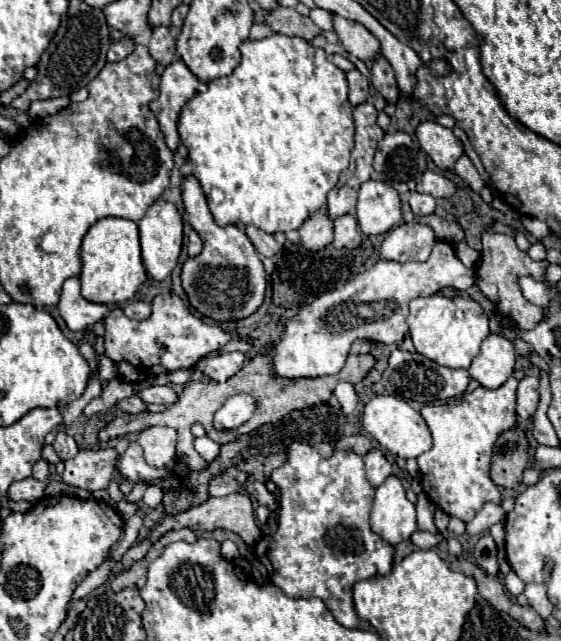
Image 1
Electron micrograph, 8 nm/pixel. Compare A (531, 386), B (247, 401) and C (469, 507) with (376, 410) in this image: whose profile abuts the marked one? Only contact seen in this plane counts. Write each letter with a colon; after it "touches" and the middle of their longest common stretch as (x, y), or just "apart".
A: apart
B: apart
C: touches (429, 431)

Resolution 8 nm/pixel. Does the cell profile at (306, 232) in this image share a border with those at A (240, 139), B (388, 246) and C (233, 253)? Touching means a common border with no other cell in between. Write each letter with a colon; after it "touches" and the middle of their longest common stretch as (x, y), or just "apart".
A: touches (310, 215)
B: apart
C: apart

